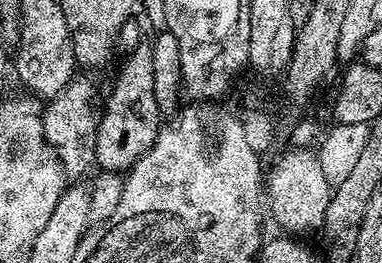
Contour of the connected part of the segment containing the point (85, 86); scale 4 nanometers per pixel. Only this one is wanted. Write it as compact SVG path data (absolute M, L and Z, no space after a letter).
M73 77L62 89L62 93L47 100L43 108L44 116L44 140L54 152L55 158L64 168L65 176L84 175L88 170L93 170L96 162L96 121L98 107L96 103L96 91L88 79Z

